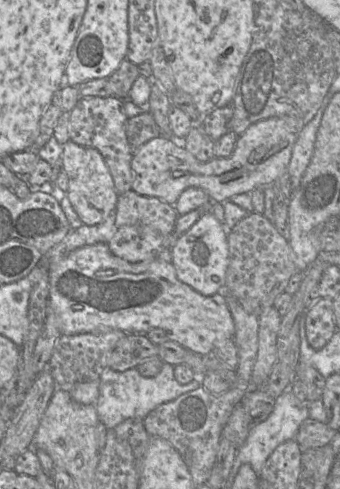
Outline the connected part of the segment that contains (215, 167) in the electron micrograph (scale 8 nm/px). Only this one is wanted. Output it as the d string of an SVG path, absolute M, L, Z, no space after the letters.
M273 117L252 124L237 139L233 153L226 158L200 162L185 147L178 146L170 136L159 136L143 144L132 159L132 189L143 196L160 198L174 205L189 187L205 190L212 201L230 201L233 196L252 192L256 187L277 182L288 170L297 140L296 121L289 117Z

